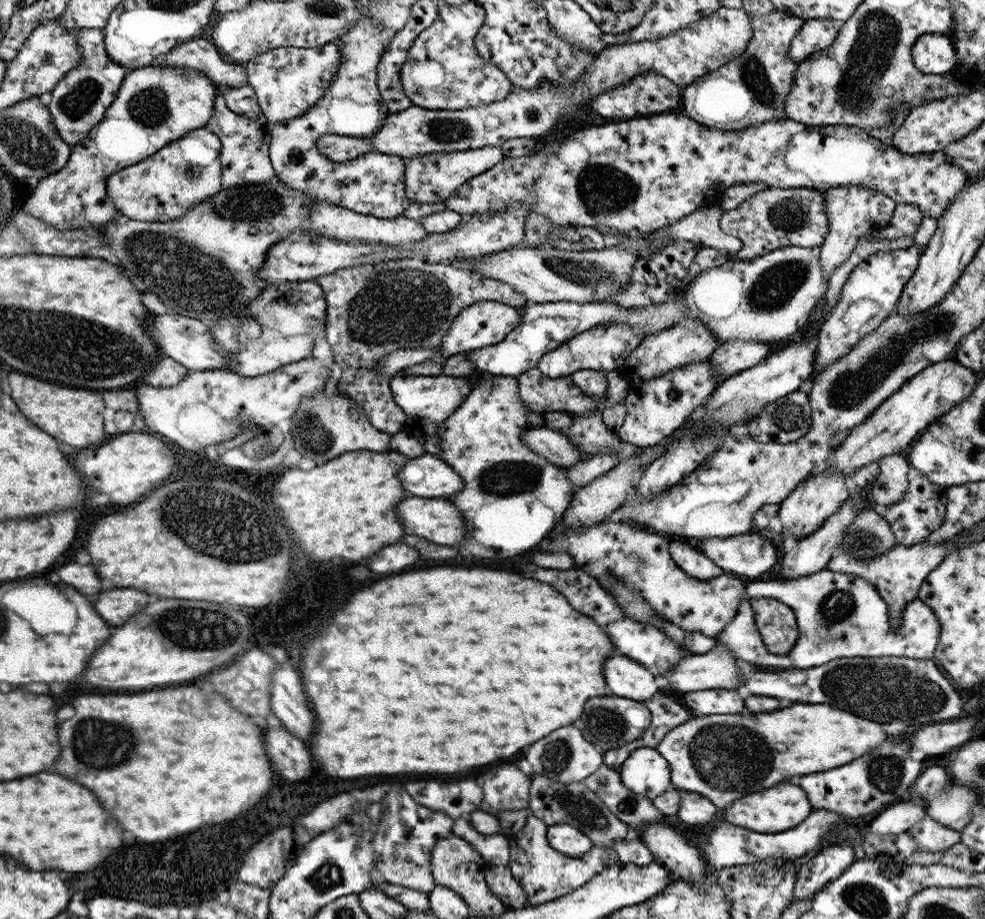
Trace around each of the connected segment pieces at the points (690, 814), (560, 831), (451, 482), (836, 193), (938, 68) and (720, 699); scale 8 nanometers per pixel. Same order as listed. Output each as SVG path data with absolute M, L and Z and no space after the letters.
M680 790L678 792L681 799L680 808L676 815L680 818L680 821L696 825L705 824L712 820L718 808L710 799L694 792Z
M570 823L547 826L546 840L551 848L571 858L581 858L595 847L592 839Z
M430 453L408 459L399 476L410 494L424 498L452 498L464 487L463 478L452 466Z
M862 185L836 187L822 191L822 193L826 199L824 209L828 214L830 232L826 236L826 241L820 246L821 264L823 265L823 274L829 274L830 279L831 273L850 256L862 236L868 232L882 229L891 222L897 204L892 197L888 197L876 189L870 189L870 187L862 187Z
M922 34L918 37L911 52L914 64L920 72L937 77L946 75L956 68L956 49L951 36L942 34Z
M708 689L685 693L686 707L697 716L741 714L744 699L737 689Z

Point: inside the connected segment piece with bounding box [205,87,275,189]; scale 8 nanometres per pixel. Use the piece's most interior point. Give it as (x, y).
(245, 141)

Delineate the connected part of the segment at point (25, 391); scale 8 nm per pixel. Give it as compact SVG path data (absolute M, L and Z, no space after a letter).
M10 374L10 386L14 386L14 398L18 398L18 406L42 426L48 434L54 434L54 438L74 446L74 448L88 448L92 444L100 444L106 438L104 424L102 424L102 410L104 402L98 394L88 392L88 390L72 390L72 388L62 388L54 386L48 382L34 380L24 374Z

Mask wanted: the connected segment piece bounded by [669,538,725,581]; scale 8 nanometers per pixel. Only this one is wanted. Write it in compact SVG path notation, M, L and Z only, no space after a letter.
M671 538L669 553L680 569L701 581L710 580L725 572L712 559L700 553L700 549L692 541Z

